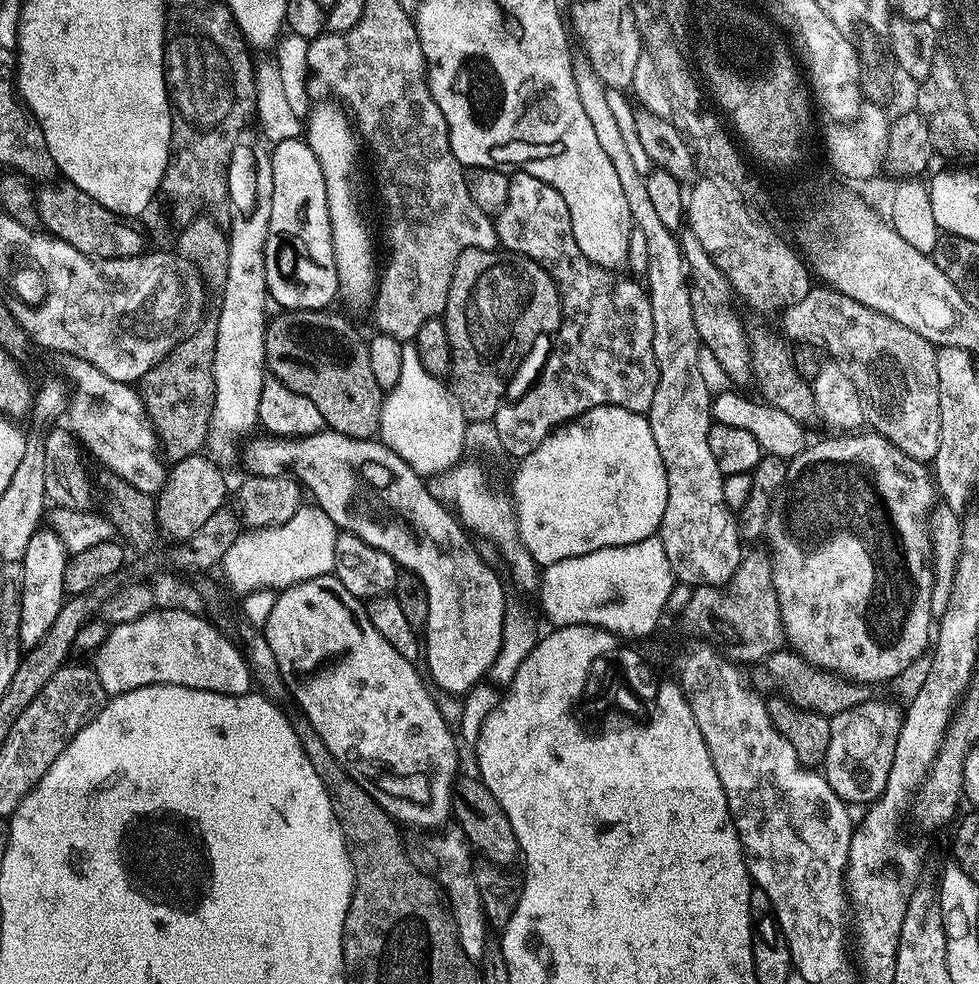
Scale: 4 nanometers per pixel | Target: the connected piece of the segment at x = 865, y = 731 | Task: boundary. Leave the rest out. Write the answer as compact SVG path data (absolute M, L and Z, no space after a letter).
M865 702L831 717L830 746L826 746L826 758L822 775L849 806L867 806L886 790L886 778L890 778L890 766L894 762L894 746L898 742L901 717L888 704Z

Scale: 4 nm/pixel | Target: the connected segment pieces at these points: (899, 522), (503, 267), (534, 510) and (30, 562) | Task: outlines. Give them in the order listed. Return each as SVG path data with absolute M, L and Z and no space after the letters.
M856 430L851 434L832 434L829 440L820 440L817 444L809 443L797 454L793 460L788 461L788 473L786 474L786 482L782 486L782 490L778 494L778 498L772 507L770 514L770 522L768 523L768 531L766 533L767 540L772 542L772 573L774 574L774 590L778 594L778 606L782 614L782 622L784 623L784 632L787 643L790 645L791 651L800 655L803 660L808 660L819 668L826 668L831 672L837 672L852 680L859 680L866 686L872 684L880 684L883 680L892 680L895 676L900 676L920 655L927 653L930 648L930 641L934 636L934 618L932 622L932 595L936 592L938 581L936 579L936 565L932 561L932 512L938 503L938 493L936 491L936 481L933 473L930 471L929 465L923 460L915 460L909 454L904 454L898 446L891 444L886 437L882 437L873 430Z
M467 248L454 266L450 294L446 298L443 322L452 346L450 384L456 401L462 406L464 417L470 422L491 421L500 405L505 403L508 383L524 364L524 359L539 342L540 336L555 333L560 326L560 295L556 284L538 262L507 250L487 252L481 248Z
M607 404L601 408L592 408L588 412L570 420L566 424L555 428L549 436L530 454L526 454L519 461L516 468L516 478L510 483L510 495L516 505L516 517L520 527L520 537L536 563L547 566L554 562L562 562L566 558L578 558L590 554L594 550L613 548L623 544L642 542L646 538L657 535L662 522L662 514L666 514L666 466L662 462L662 454L658 454L658 442L654 442L654 434L650 434L650 422L647 415L631 412L625 408L615 408Z
M41 527L30 538L24 555L24 581L20 591L20 643L25 649L38 646L46 638L58 610L62 610L66 599L64 575L68 565L69 552L64 549L56 531L51 527Z

